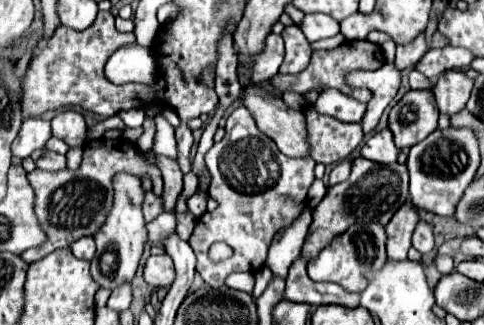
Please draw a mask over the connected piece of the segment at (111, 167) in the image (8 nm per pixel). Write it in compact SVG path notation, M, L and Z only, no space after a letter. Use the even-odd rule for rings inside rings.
M123 136L117 140L107 140L107 138L89 140L85 144L83 162L79 166L79 170L75 170L75 172L71 172L69 168L59 170L59 172L45 172L45 170L35 168L33 172L29 172L27 178L35 190L35 214L37 214L43 230L47 232L47 242L37 248L25 250L21 254L21 258L27 264L31 264L31 262L37 262L37 260L45 258L47 254L55 252L57 248L71 246L75 240L79 240L83 236L95 236L99 232L99 228L105 224L107 214L111 212L113 178L119 172L127 172L137 178L145 178L145 176L151 178L153 192L161 196L164 188L161 172L145 160L145 156L137 148L137 144L133 144L131 140L127 140Z

